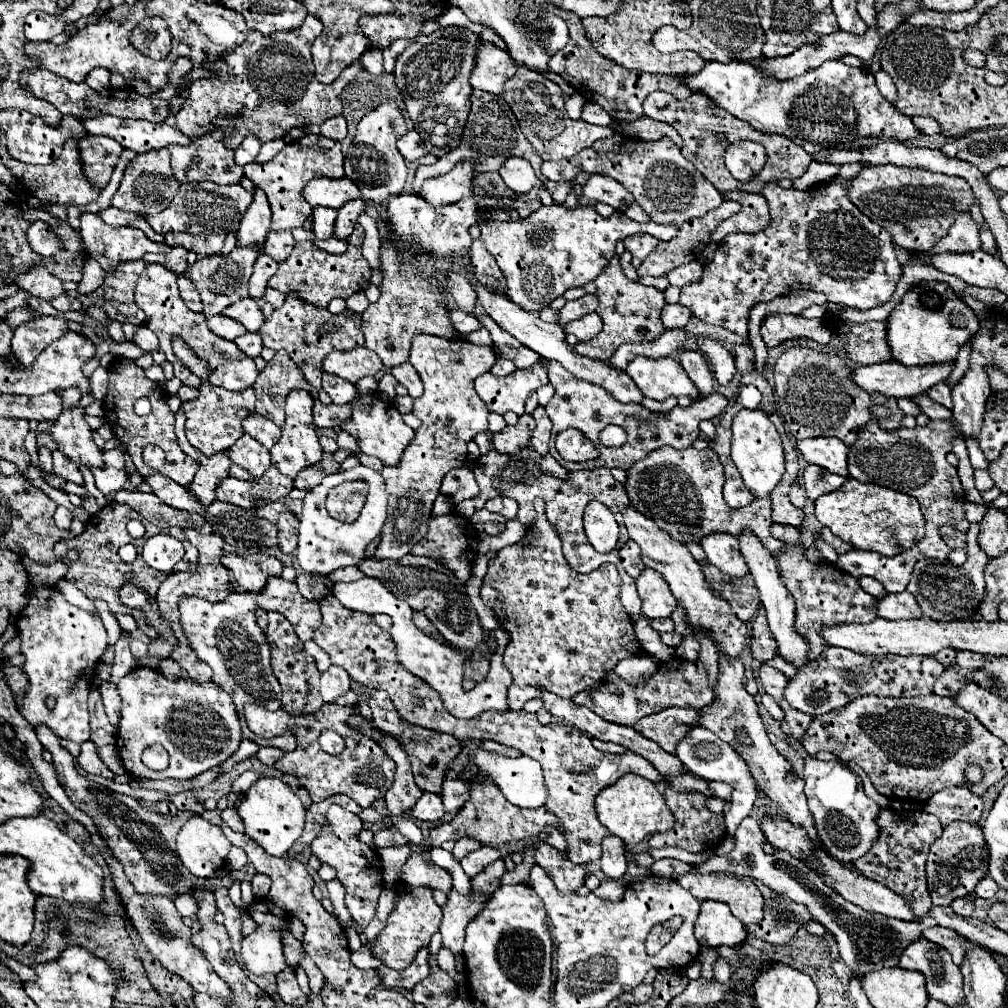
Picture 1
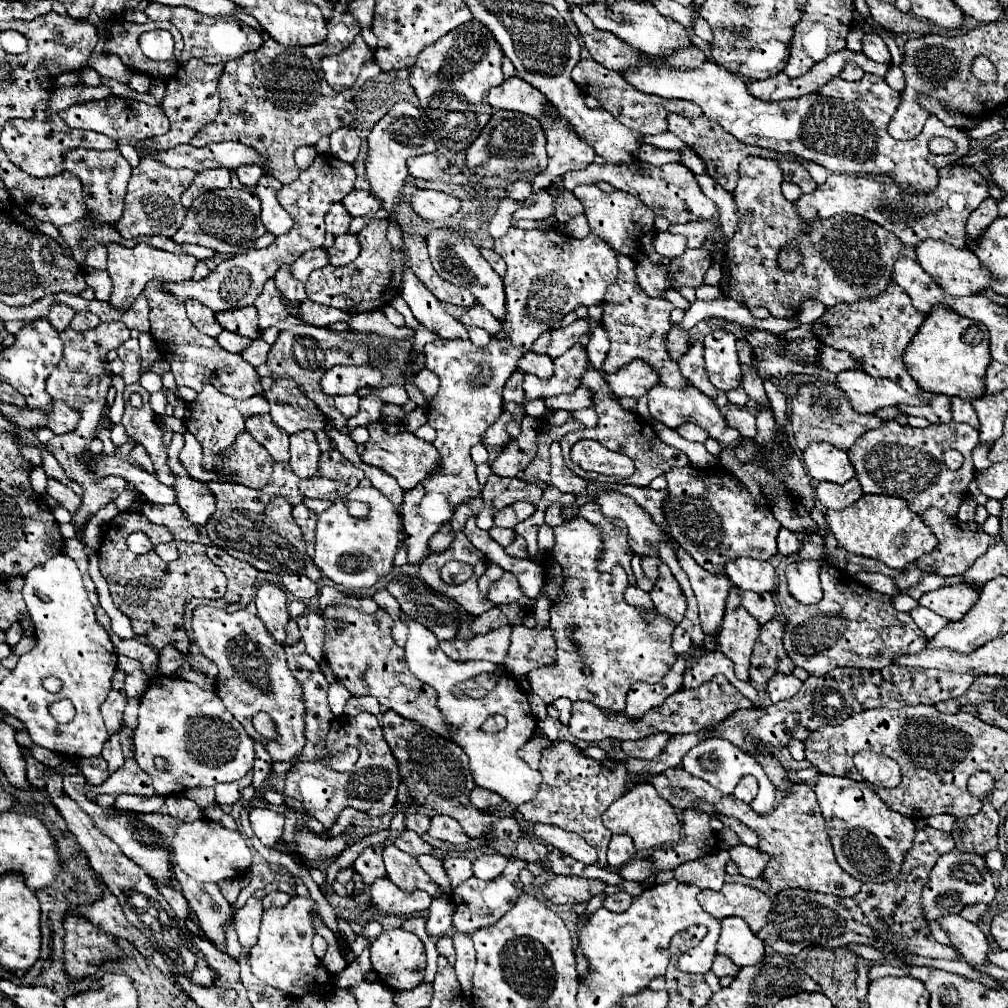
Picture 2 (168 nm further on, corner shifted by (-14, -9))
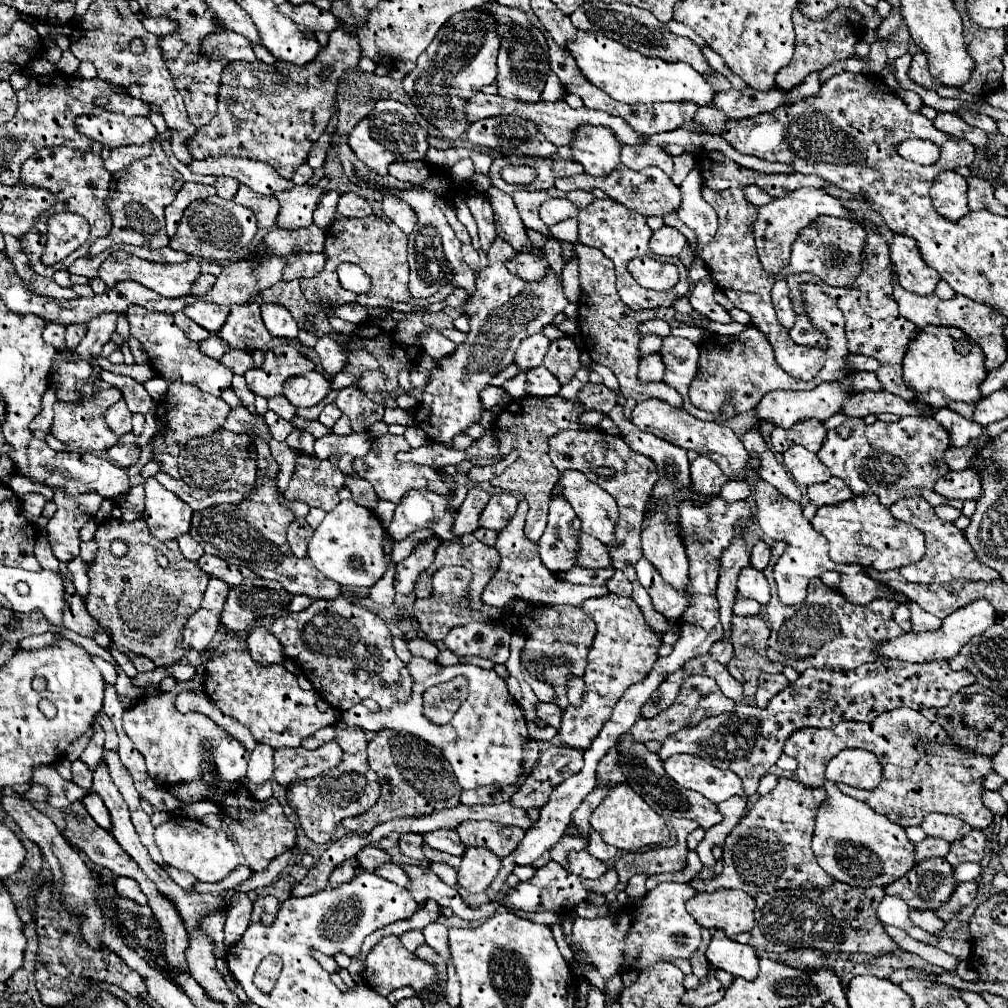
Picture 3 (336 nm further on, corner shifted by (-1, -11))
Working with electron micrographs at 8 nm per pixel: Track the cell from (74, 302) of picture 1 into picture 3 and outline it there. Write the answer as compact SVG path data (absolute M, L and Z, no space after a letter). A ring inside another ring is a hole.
M71 323L71 327L67 327L67 347L75 349L81 343L81 339L85 337L85 331L87 329L83 323Z

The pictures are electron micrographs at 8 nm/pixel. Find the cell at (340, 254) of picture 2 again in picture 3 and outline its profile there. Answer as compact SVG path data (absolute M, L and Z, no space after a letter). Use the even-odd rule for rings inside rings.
M299 253L287 261L287 267L283 271L283 281L291 279L303 279L303 277L315 277L319 271L323 271L327 261L327 253Z

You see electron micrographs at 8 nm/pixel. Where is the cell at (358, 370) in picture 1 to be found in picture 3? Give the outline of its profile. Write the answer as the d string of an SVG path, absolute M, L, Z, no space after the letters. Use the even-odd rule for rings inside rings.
M319 371L293 377L283 385L285 397L295 407L313 407L321 399L325 399L329 391L331 391L331 381L323 377Z

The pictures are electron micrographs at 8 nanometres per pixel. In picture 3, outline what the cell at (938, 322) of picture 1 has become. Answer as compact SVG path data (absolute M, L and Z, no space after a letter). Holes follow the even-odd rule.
M925 327L915 331L903 359L903 379L923 403L929 403L935 409L947 407L951 401L977 403L981 399L979 385L987 377L983 363L985 355L981 347L959 327Z

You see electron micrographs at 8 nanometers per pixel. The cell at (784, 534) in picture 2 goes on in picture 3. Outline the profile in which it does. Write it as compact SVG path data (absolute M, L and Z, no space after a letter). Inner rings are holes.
M759 539L759 541L755 543L755 547L751 549L751 567L755 567L755 569L765 569L765 565L769 563L769 555L771 555L769 543L765 543L763 539Z

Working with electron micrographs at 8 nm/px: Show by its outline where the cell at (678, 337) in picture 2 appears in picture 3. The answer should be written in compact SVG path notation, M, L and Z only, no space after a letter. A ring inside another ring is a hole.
M659 351L649 353L641 359L639 363L639 379L643 383L647 381L661 381L663 379L663 359L659 355Z

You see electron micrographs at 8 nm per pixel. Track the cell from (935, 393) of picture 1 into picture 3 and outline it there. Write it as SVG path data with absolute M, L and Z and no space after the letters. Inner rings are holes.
M947 407L939 409L933 417L937 423L941 423L951 433L951 445L953 447L963 447L969 441L977 441L983 435L979 423L969 421L969 419L961 417L959 413L947 409Z

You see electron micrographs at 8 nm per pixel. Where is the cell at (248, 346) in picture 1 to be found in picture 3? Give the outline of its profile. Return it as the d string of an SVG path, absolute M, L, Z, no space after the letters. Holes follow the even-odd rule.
M231 349L229 353L225 353L225 355L221 357L221 363L227 365L227 367L229 367L233 373L237 373L237 375L243 375L245 371L249 371L249 369L253 367L251 355L249 355L247 351L235 351L235 349Z

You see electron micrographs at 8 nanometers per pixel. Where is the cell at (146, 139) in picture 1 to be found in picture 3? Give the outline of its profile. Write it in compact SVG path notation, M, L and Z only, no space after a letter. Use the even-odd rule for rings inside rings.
M219 155L219 157L207 157L207 159L193 159L187 167L193 173L201 173L201 175L233 177L239 183L263 195L293 187L293 181L283 179L271 165L255 159L243 159L243 157L235 159L231 155Z

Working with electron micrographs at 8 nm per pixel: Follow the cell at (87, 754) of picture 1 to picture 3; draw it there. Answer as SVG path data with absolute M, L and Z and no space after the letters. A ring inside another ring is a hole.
M77 759L77 761L73 761L71 771L73 771L73 781L75 781L81 789L89 791L89 789L91 789L91 781L93 781L91 769L89 769L81 759Z

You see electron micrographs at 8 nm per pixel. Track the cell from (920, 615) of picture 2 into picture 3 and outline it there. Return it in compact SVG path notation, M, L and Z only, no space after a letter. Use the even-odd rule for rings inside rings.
M909 603L911 611L911 631L933 631L941 625L941 619L923 611L917 603Z

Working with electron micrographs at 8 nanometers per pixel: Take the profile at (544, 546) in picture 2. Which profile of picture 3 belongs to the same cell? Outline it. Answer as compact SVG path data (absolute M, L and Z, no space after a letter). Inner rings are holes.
M587 383L579 393L581 407L573 407L569 401L565 401L561 397L531 397L531 395L527 395L523 399L511 401L507 407L503 407L503 413L495 419L493 435L499 439L499 447L517 449L519 459L509 469L505 469L505 473L495 477L491 483L493 483L493 487L501 487L511 493L519 493L527 499L531 509L529 509L527 523L525 523L525 535L533 543L537 543L539 537L543 535L543 529L547 525L549 495L551 495L551 489L555 487L557 479L560 478L559 471L548 455L549 437L553 437L557 431L563 431L563 429L585 429L577 423L579 413L589 411L589 409L607 413L617 405L617 399L619 399L617 391L613 391L605 385Z

